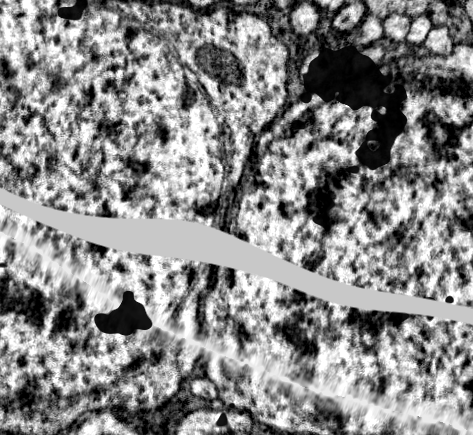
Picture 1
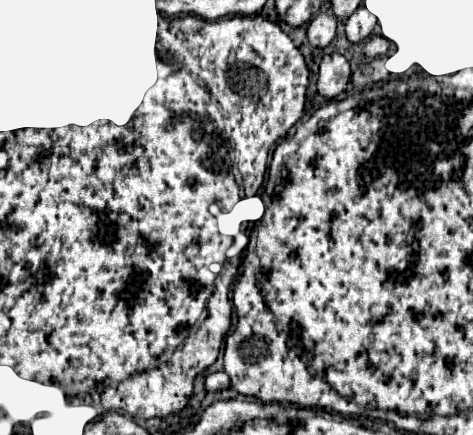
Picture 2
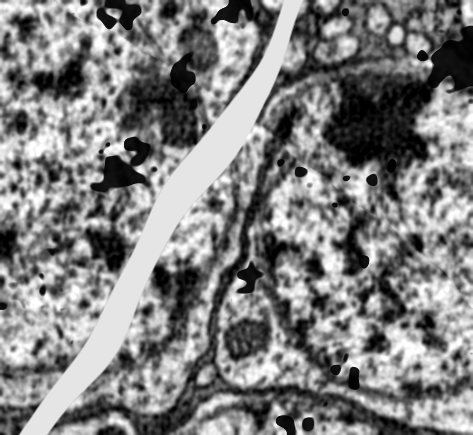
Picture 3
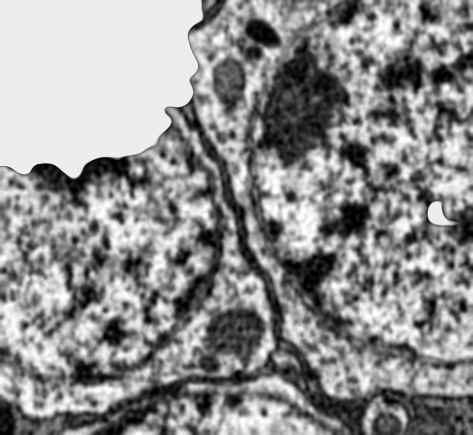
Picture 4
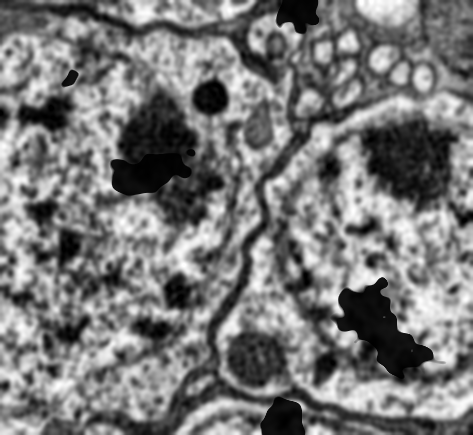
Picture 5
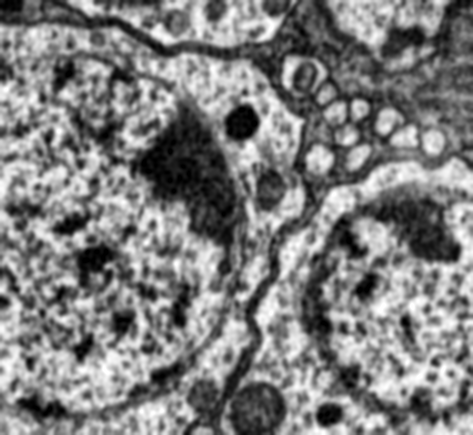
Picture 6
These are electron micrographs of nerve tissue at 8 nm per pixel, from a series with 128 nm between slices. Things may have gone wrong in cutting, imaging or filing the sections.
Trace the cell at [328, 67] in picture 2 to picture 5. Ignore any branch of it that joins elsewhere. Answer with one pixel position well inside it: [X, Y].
[310, 102]

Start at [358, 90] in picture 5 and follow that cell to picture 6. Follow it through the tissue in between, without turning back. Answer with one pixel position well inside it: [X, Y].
[356, 159]

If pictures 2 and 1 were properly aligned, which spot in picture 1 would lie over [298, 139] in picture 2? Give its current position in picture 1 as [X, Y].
[280, 132]

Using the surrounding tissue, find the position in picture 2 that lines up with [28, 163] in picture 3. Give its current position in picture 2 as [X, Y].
[55, 191]

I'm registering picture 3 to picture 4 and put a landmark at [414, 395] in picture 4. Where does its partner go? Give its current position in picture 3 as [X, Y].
[78, 416]

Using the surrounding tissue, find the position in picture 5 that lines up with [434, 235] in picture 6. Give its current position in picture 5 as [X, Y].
[420, 179]

